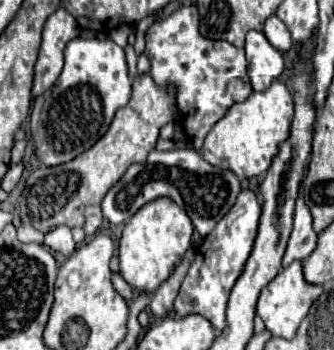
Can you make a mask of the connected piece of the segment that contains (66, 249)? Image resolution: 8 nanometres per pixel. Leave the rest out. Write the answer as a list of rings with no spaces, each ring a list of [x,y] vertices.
[[[67,226],[51,228],[51,232],[45,234],[43,244],[49,246],[51,250],[59,252],[59,254],[65,254],[65,256],[71,256],[75,252],[75,242],[71,238],[71,228],[67,228]]]

